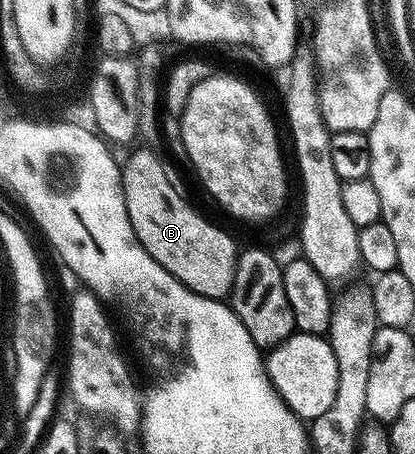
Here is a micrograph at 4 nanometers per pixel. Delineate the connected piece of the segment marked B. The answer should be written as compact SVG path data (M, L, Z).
M138 148L121 166L123 195L129 224L137 240L185 288L206 298L226 299L235 279L235 242L219 226L202 218L171 183L163 162L154 149Z

